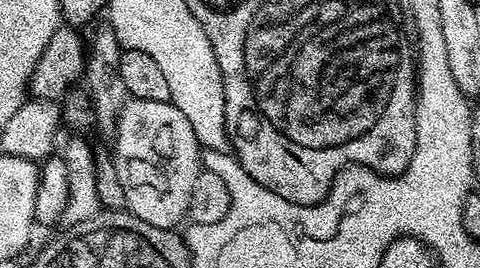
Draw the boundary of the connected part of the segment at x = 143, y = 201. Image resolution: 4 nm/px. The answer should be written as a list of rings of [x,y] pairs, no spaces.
[[[128,100],[120,113],[119,126],[116,128],[117,139],[113,148],[115,155],[115,177],[119,180],[119,189],[123,192],[126,208],[137,219],[145,219],[145,223],[153,223],[153,227],[175,229],[179,220],[187,217],[189,195],[193,195],[193,182],[201,172],[201,146],[197,135],[193,135],[193,127],[189,127],[189,119],[177,111],[170,101],[137,101]]]

